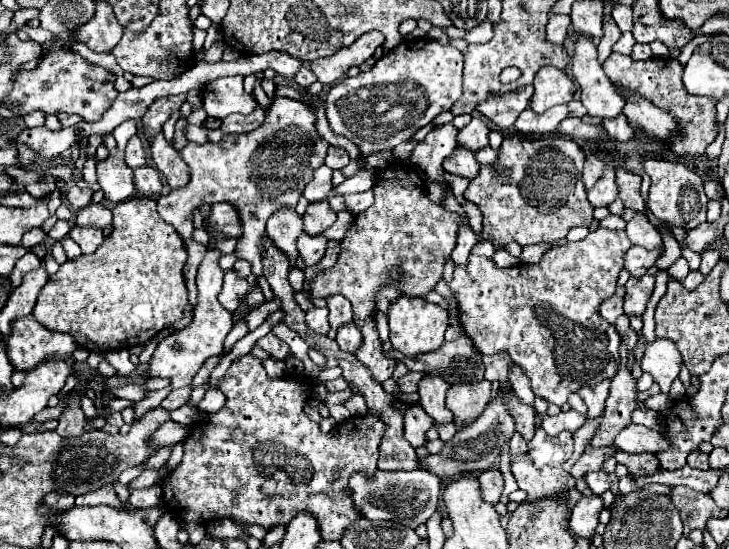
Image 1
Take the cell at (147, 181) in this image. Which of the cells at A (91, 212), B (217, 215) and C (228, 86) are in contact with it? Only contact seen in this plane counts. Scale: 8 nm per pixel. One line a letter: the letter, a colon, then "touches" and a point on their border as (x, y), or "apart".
A: apart
B: apart
C: apart

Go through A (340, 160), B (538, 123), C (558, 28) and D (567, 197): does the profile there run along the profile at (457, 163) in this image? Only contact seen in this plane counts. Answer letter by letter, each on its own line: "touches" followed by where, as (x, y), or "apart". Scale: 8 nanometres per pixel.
A: apart
B: apart
C: apart
D: touches (477, 174)

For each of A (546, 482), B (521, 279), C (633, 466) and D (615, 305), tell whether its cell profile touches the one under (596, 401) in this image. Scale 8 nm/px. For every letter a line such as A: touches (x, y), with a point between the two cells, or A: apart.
A: apart
B: touches (593, 385)
C: apart
D: apart

